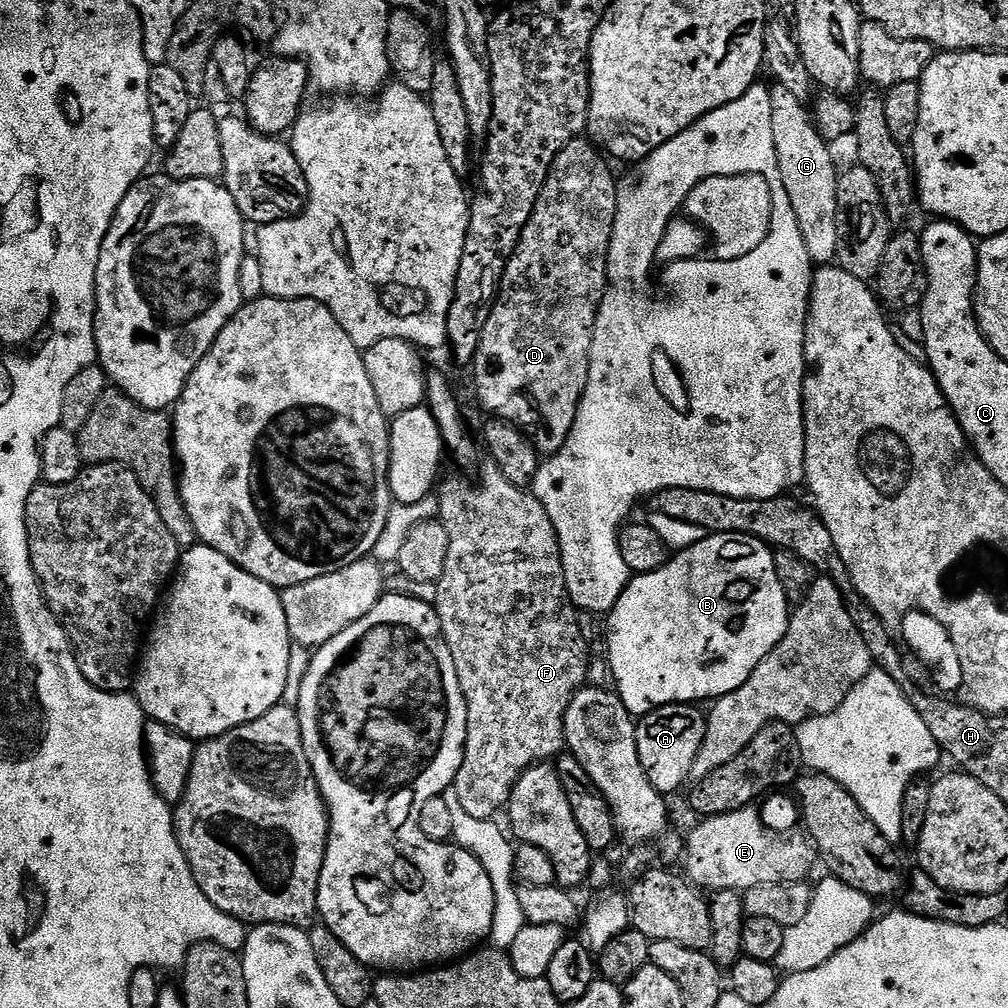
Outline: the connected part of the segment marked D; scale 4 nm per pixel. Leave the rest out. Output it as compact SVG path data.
M577 138L562 146L558 158L554 158L550 174L542 186L542 194L534 206L534 214L530 214L530 222L526 222L526 230L522 230L522 238L508 259L508 265L500 278L500 286L496 294L496 305L490 310L490 318L486 318L486 326L482 330L482 342L478 342L476 359L470 365L470 371L476 375L476 392L480 404L497 420L509 420L517 428L524 429L524 433L532 439L532 445L541 457L553 456L570 438L570 430L576 421L580 399L584 397L586 382L590 374L590 346L592 345L592 327L600 309L600 300L604 296L604 289L608 286L608 247L614 230L614 218L618 206L618 183L612 177L613 165L602 155L601 149L593 144L591 139Z

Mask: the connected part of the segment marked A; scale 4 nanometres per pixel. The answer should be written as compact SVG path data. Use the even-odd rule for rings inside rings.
M667 704L661 708L653 708L639 717L636 725L638 758L654 790L671 794L678 791L684 783L689 783L694 758L698 758L698 750L702 746L702 738L708 725L705 713L698 709L696 704Z

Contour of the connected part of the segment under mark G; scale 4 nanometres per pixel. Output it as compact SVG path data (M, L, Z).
M773 83L770 91L770 126L774 130L774 150L778 154L778 170L782 174L782 186L786 186L786 198L794 206L813 265L831 265L838 250L838 167L832 161L829 141L818 134L805 101L778 83Z

